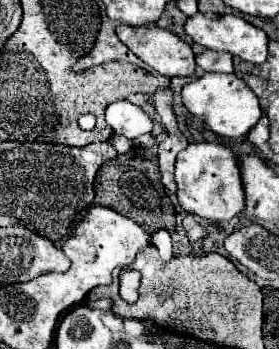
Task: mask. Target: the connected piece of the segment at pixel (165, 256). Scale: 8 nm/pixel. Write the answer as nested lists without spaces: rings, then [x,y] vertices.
[[[163,229],[151,235],[151,243],[159,249],[159,255],[163,261],[171,261],[173,259],[173,243],[171,243],[171,235]]]

